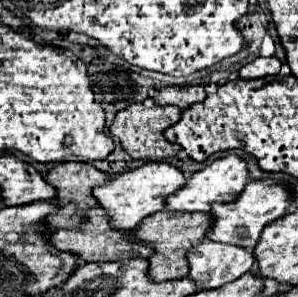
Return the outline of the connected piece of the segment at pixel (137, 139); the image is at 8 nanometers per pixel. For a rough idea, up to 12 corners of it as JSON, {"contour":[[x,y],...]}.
{"contour":[[133,103],[111,135],[133,159],[163,161],[181,147],[165,129],[181,119],[173,105]]}

